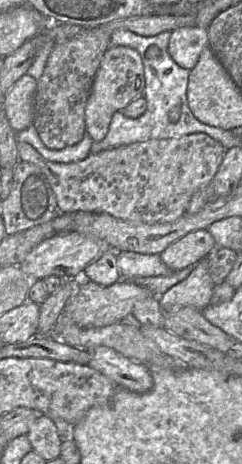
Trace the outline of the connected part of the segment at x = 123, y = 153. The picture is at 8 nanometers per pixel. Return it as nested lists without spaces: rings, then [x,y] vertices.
[[[193,133],[178,138],[152,139],[90,153],[81,161],[52,162],[43,158],[31,145],[16,143],[21,161],[37,166],[46,176],[56,198],[60,213],[106,213],[124,221],[145,224],[169,223],[186,213],[191,197],[213,180],[226,149],[205,133]]]

